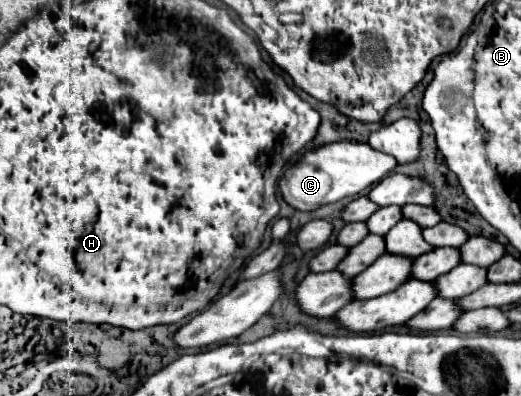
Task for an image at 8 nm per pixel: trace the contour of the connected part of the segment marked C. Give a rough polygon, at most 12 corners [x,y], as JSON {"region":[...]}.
{"region":[[368,144],[306,152],[278,187],[296,210],[356,196],[398,162]]}

